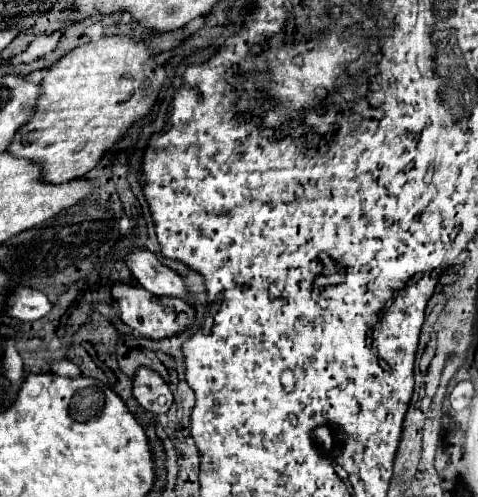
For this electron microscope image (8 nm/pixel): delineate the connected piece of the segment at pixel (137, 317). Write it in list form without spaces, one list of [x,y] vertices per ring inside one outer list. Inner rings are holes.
[[[115,284],[113,286],[113,298],[119,304],[119,316],[121,316],[121,320],[127,326],[131,326],[133,330],[137,330],[143,338],[149,338],[149,340],[163,340],[163,338],[171,338],[171,336],[181,334],[185,328],[179,328],[177,322],[175,322],[175,316],[179,312],[185,312],[189,316],[189,322],[195,320],[195,308],[191,304],[175,300],[175,298],[169,298],[169,302],[167,302],[165,298],[153,296],[151,292],[147,292],[143,288]]]

